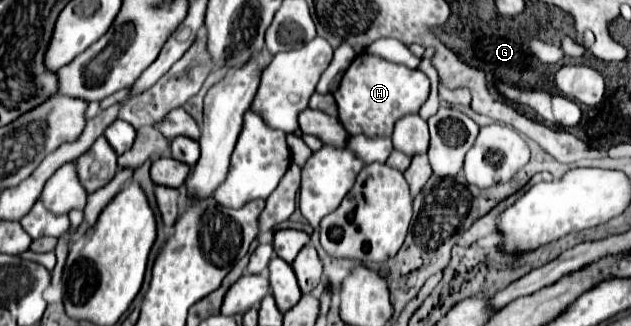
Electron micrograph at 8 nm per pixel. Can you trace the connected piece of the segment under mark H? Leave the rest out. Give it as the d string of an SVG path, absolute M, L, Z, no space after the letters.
M362 53L352 61L348 71L344 73L344 77L340 81L340 87L334 93L334 99L338 103L338 115L340 115L338 119L350 135L364 133L368 137L380 137L380 135L390 135L392 133L394 123L398 121L398 117L404 117L406 113L416 113L420 109L420 105L426 101L428 93L430 93L430 81L420 69L408 69L402 63L392 63L392 61L386 61L378 55Z

